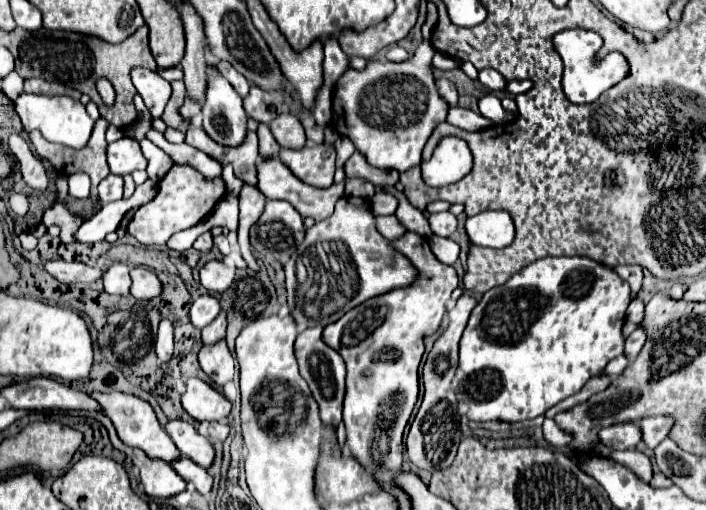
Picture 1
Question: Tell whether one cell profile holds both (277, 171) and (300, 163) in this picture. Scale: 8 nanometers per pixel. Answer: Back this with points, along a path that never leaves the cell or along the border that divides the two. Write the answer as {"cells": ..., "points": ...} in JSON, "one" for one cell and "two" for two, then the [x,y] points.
{"cells":"two","points":[[277,158],[300,181],[312,187],[325,189],[333,184]]}

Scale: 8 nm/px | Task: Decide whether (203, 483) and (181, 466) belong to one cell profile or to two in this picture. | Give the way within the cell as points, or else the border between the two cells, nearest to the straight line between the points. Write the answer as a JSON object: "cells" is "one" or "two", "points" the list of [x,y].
{"cells":"one","points":[[195,471]]}

